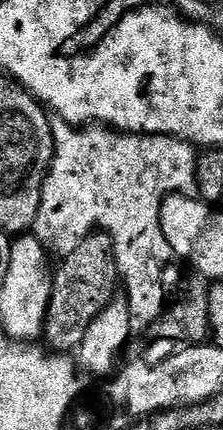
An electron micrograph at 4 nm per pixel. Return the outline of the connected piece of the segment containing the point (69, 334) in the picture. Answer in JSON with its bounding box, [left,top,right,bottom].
[43,233,118,350]

